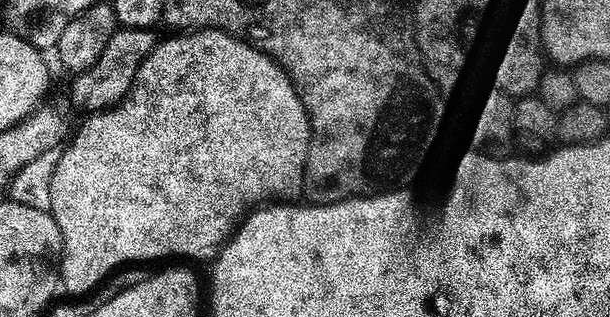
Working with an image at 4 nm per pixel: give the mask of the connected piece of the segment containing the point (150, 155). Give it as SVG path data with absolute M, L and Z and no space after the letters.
M191 30L178 32L174 38L163 37L147 56L130 90L117 106L100 110L86 116L82 127L73 131L68 145L63 149L59 163L52 173L50 215L56 220L62 237L62 261L60 263L60 286L70 296L86 296L107 277L127 264L150 264L153 258L207 258L213 259L218 251L230 241L243 218L251 208L271 200L294 200L303 193L306 185L306 157L310 151L310 118L304 104L274 59L257 50L249 42L233 38L222 30Z

